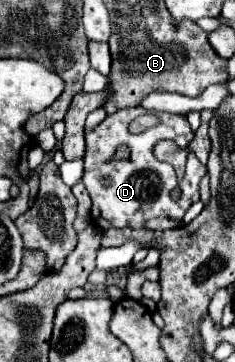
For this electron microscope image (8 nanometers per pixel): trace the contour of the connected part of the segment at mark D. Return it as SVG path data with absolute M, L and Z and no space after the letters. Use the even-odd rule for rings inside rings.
M141 106L135 108L125 108L115 112L113 116L107 116L93 132L87 132L87 152L85 152L85 172L83 172L83 184L93 200L91 208L91 218L93 222L101 228L135 228L141 230L145 228L145 222L151 218L173 218L181 220L191 204L199 200L199 180L207 174L207 166L197 160L197 156L189 150L187 154L187 164L185 164L185 176L179 180L177 172L171 164L155 164L153 158L153 146L157 140L167 138L175 140L179 148L189 150L189 144L193 140L193 130L187 122L185 116L181 114L169 114L169 112L155 112L155 110L145 110ZM143 114L155 114L161 118L161 122L153 128L147 128L139 134L133 134L129 130L131 122L137 116ZM119 146L129 146L131 156L125 160L117 160L115 152ZM179 186L181 188L181 200L171 200L169 192Z

